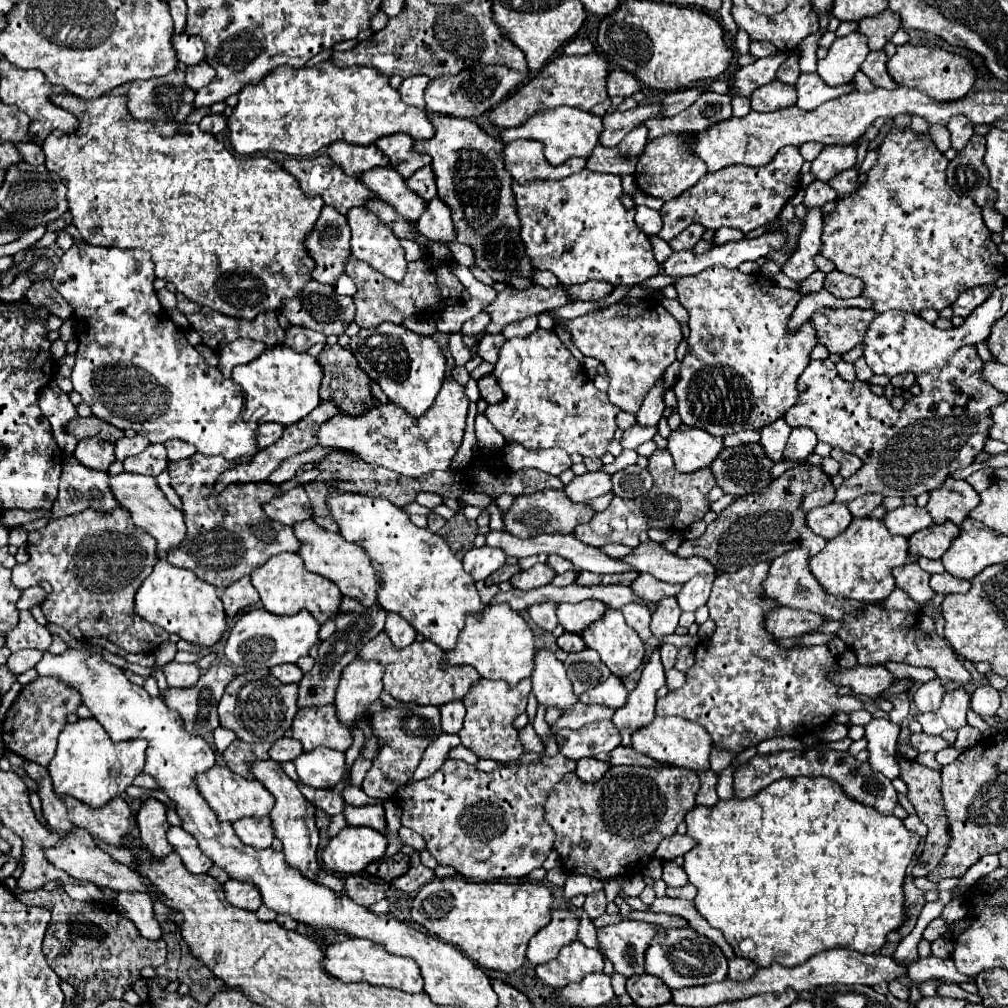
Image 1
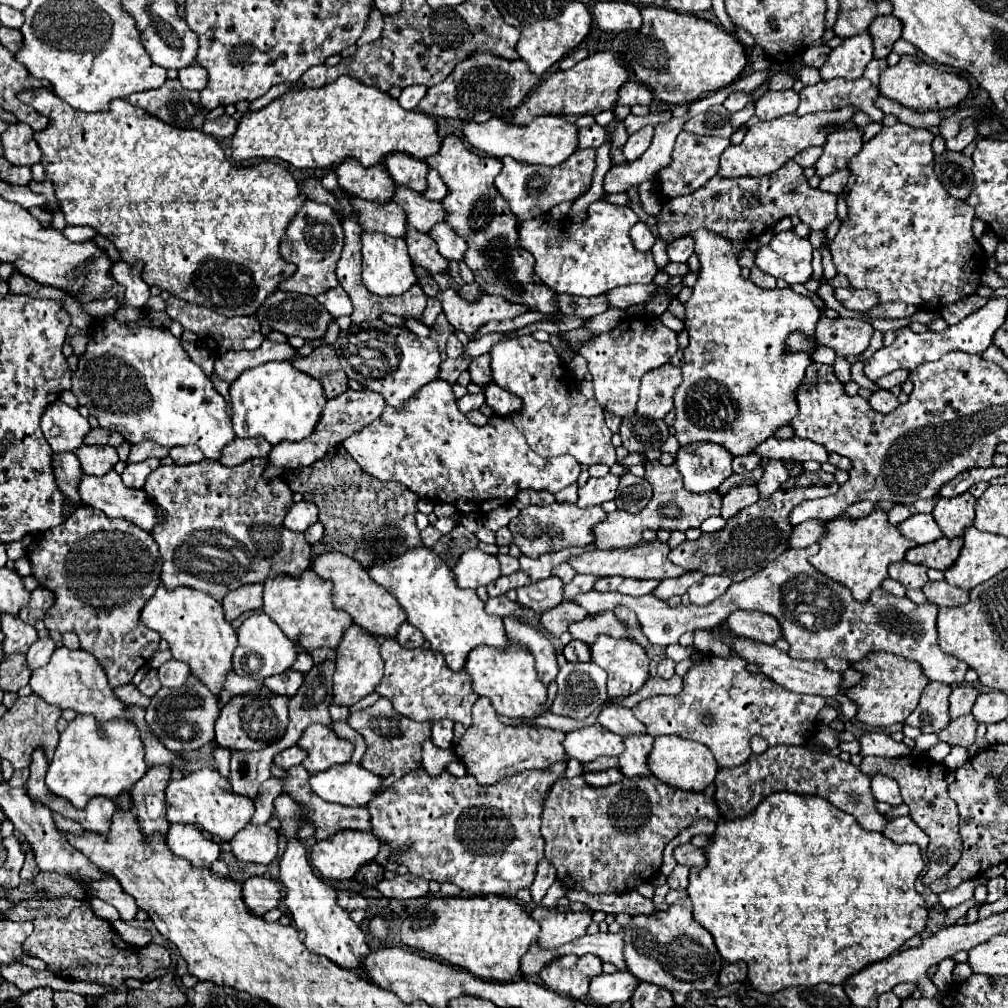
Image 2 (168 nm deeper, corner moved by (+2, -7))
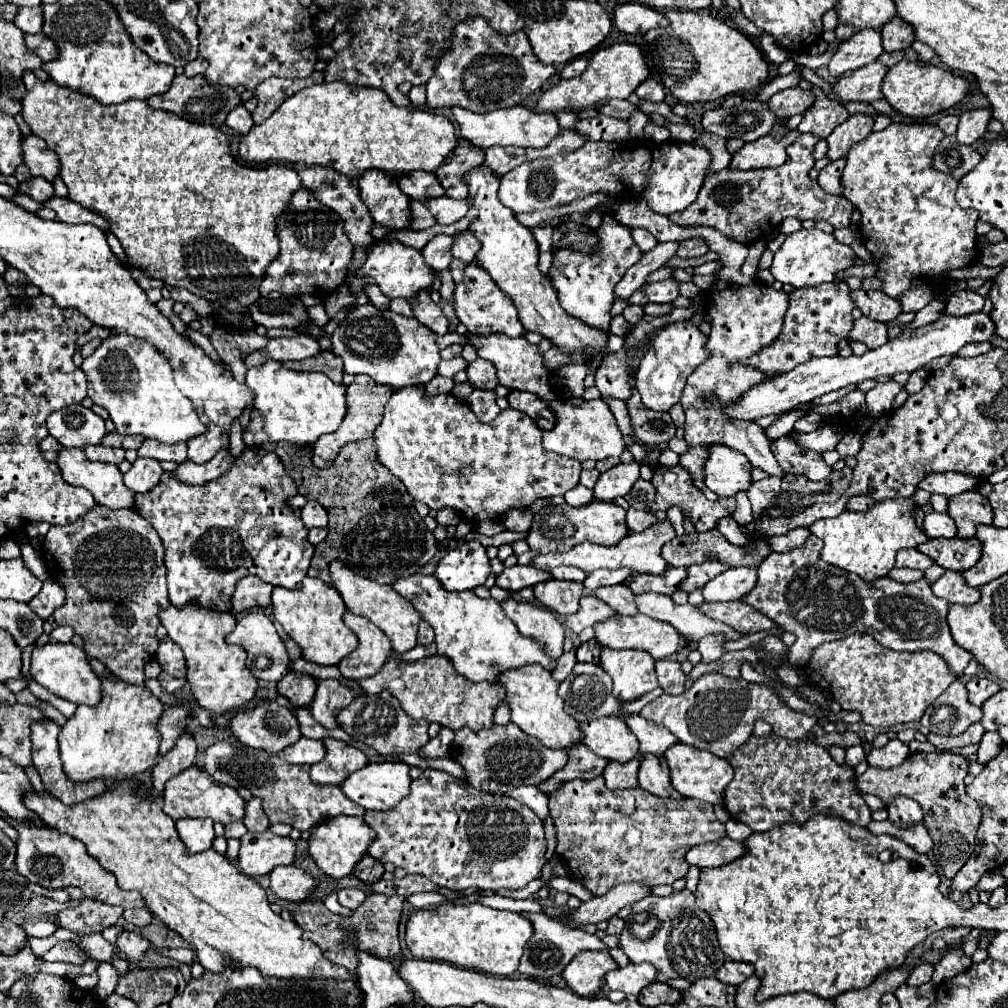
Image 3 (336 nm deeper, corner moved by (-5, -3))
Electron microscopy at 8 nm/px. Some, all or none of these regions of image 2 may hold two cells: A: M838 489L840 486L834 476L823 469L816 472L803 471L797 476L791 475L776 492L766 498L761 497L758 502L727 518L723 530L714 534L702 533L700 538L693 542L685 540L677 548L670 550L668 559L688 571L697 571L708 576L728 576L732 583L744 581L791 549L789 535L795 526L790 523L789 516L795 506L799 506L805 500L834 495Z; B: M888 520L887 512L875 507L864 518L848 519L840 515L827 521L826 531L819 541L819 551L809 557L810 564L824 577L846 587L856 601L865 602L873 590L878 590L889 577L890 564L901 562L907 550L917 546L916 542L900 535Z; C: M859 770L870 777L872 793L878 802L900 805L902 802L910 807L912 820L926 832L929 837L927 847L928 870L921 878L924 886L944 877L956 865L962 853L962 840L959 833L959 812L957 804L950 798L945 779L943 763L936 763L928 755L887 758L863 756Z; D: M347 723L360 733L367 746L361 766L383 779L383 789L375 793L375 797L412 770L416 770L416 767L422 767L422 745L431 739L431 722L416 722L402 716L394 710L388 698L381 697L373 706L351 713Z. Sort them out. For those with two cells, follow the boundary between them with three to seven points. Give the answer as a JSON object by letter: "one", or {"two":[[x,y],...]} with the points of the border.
{"A":"one","B":"one","C":{"two":[[871,777],[877,770],[880,770],[892,778],[897,783],[898,791],[903,801]]},"D":"one"}

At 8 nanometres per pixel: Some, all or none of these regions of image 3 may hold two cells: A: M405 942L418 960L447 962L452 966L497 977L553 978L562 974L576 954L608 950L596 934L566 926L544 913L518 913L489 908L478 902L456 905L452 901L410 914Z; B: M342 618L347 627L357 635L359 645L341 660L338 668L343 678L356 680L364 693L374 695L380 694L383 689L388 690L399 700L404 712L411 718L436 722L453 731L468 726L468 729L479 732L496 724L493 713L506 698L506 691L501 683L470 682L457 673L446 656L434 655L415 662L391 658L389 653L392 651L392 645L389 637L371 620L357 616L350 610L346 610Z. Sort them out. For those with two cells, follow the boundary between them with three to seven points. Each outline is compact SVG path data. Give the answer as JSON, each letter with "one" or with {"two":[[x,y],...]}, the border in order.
{"A":{"two":[[520,914],[532,925],[532,933],[520,955],[516,973]]},"B":{"two":[[388,656],[373,675],[356,680]]}}

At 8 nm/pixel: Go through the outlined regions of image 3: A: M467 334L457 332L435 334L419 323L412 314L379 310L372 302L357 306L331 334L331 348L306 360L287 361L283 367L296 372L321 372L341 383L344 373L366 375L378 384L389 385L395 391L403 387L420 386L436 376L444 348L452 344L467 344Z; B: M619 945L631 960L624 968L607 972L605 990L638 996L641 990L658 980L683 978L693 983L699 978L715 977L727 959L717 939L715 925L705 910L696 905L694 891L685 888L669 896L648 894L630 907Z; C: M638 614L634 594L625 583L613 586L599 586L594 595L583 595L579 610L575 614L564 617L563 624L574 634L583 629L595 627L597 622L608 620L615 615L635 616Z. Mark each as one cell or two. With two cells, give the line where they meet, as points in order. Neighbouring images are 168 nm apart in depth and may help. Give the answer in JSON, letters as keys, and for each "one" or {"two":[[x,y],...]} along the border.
{"A":{"two":[[330,348],[342,361],[344,372]]},"B":{"two":[[631,963],[650,963],[656,970],[659,979]]},"C":{"two":[[594,595],[604,601],[616,614]]}}

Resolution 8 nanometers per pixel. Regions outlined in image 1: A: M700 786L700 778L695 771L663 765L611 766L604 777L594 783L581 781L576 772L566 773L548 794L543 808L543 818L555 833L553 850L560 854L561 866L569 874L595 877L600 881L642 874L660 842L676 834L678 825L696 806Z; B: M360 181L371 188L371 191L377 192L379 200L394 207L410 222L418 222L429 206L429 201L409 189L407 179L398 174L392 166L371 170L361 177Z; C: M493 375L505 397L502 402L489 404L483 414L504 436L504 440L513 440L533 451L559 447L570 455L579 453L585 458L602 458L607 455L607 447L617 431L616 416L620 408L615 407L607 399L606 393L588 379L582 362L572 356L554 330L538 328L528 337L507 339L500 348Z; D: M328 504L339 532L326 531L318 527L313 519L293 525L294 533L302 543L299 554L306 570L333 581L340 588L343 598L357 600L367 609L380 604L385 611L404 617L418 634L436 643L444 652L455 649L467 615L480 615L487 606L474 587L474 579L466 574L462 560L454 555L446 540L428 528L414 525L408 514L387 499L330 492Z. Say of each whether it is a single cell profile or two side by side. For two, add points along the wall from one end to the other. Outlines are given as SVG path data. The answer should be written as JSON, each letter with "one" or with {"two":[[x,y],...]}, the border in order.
{"A":"one","B":"one","C":"one","D":{"two":[[339,532],[349,542],[355,542],[367,554],[380,580],[377,591],[379,603]]}}

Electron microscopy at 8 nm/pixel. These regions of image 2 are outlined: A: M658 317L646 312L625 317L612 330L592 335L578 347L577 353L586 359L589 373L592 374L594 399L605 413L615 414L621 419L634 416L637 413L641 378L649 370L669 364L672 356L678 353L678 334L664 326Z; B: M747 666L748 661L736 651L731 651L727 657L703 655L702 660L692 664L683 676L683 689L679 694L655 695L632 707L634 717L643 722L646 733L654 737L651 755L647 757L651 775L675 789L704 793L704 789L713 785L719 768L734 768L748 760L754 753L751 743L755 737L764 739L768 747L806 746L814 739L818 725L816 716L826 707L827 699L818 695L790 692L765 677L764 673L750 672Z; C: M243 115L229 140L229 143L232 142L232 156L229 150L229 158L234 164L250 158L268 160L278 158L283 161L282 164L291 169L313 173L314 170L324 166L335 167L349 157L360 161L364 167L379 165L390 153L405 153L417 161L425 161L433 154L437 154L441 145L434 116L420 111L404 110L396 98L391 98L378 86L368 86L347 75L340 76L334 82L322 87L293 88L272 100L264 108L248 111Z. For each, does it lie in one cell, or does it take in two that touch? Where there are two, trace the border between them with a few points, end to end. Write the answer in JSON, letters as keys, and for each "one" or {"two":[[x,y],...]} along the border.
{"A":"one","B":{"two":[[654,737],[660,734],[676,733],[680,736],[699,741],[711,751],[719,767]]},"C":"one"}

